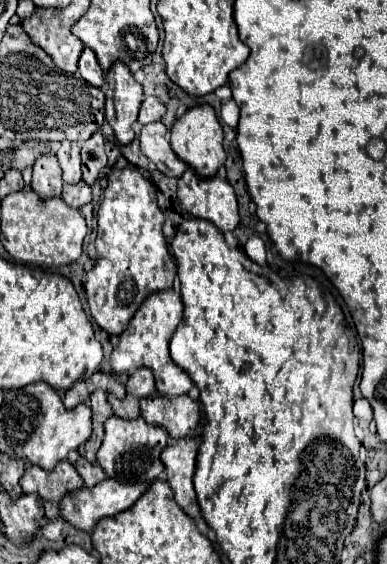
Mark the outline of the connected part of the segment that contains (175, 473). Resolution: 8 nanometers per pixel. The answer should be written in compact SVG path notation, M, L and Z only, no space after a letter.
M186 436L182 440L170 442L162 450L162 464L168 474L168 484L174 490L176 502L182 506L182 510L192 518L200 518L200 508L196 502L196 492L192 486L192 476L196 468L196 454L198 446L194 438Z

